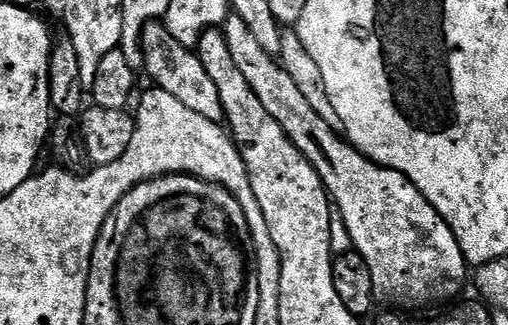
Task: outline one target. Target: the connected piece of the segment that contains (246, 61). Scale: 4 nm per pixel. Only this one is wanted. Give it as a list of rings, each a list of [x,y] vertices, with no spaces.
[[[231,16],[224,23],[224,33],[228,40],[228,48],[232,51],[232,60],[236,63],[236,68],[240,68],[240,73],[244,75],[244,80],[248,80],[248,88],[252,88],[252,92],[256,92],[260,104],[264,104],[264,108],[268,112],[268,116],[272,116],[272,120],[276,120],[276,124],[280,124],[280,128],[284,128],[284,132],[292,140],[292,144],[296,144],[299,152],[307,158],[312,164],[312,168],[316,168],[316,172],[320,176],[320,180],[326,185],[326,192],[330,195],[332,206],[340,210],[343,216],[344,225],[348,230],[348,236],[351,237],[353,249],[357,250],[360,256],[364,256],[364,264],[368,264],[368,272],[372,272],[372,284],[374,285],[374,296],[379,303],[387,302],[390,308],[410,308],[406,306],[430,306],[433,302],[442,302],[445,298],[454,298],[462,290],[462,285],[466,282],[466,270],[468,271],[468,263],[464,252],[460,252],[460,244],[456,244],[456,236],[452,236],[452,228],[448,228],[448,224],[436,212],[436,208],[432,208],[432,204],[428,204],[428,200],[420,192],[420,188],[416,188],[416,184],[412,184],[412,180],[408,180],[408,176],[404,176],[399,170],[390,170],[386,166],[378,166],[370,159],[365,158],[362,153],[350,145],[345,137],[339,131],[333,130],[328,124],[328,120],[324,120],[324,116],[316,113],[316,108],[312,108],[312,104],[308,104],[307,98],[300,92],[300,87],[292,80],[292,76],[288,76],[288,72],[282,68],[282,63],[275,55],[269,54],[264,47],[256,40],[256,36],[252,36],[248,24],[244,24],[244,20],[240,20],[237,16]]]

